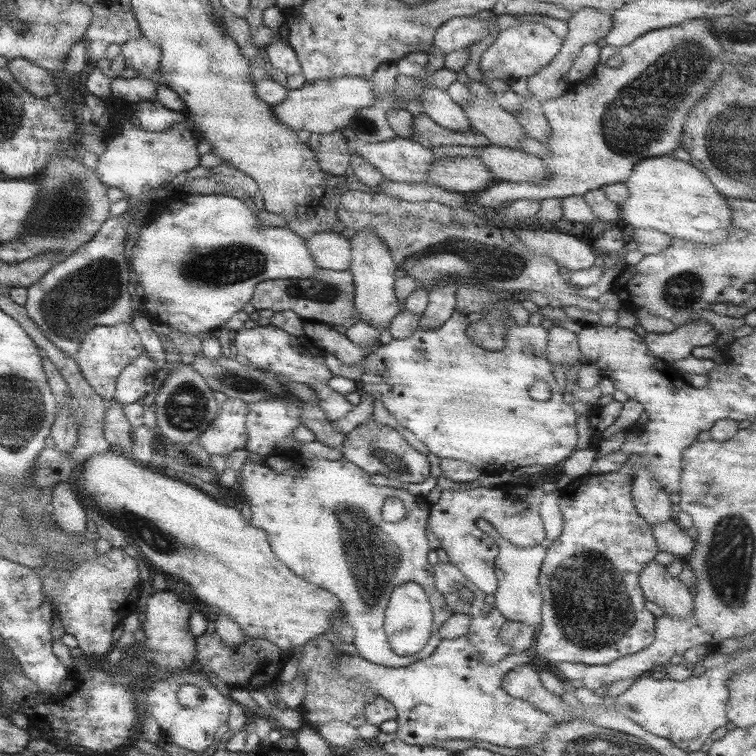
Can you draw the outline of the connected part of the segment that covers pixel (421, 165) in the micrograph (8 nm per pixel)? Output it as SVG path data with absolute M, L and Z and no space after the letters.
M395 136L392 140L379 142L376 144L365 143L362 141L347 140L349 149L357 154L364 162L376 167L376 170L390 182L420 182L426 183L429 179L429 170L437 161L438 157L428 148L410 140Z

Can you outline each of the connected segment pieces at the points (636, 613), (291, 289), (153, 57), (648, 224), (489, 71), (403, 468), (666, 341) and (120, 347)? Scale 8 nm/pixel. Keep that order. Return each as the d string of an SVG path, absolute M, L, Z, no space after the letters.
M627 456L622 466L601 475L586 474L578 480L566 481L558 488L558 506L562 513L562 532L547 548L540 569L539 585L543 598L542 620L536 630L532 654L557 662L579 662L605 665L622 656L640 652L655 635L656 617L646 609L647 598L639 585L639 575L659 548L651 524L636 510L632 483L635 460Z
M321 269L310 279L264 280L254 290L250 304L256 309L274 313L290 310L305 322L340 325L347 329L360 321L354 307L354 280L349 271Z
M141 36L136 40L125 42L121 45L121 49L125 65L136 72L136 77L152 79L154 72L159 69L161 59L157 44L152 44Z
M670 155L648 158L636 163L628 180L623 182L629 190L628 200L621 208L621 224L630 224L635 229L652 229L667 234L671 238L687 240L700 245L712 245L724 242L733 227L733 210L727 198L718 192L712 181L692 163L675 159Z
M522 22L499 32L496 40L483 52L478 69L484 81L503 80L509 83L520 78L529 79L558 54L563 40L542 23Z
M370 418L352 432L346 434L343 440L343 460L355 464L364 472L389 475L400 482L420 484L430 476L430 463L426 455L414 449L398 431L390 426L384 426Z
M698 320L686 325L677 325L669 334L642 333L642 340L649 352L666 365L691 356L696 347L715 344L720 333L706 321Z
M114 324L114 326L96 326L84 336L76 356L80 372L85 376L94 392L105 401L113 400L118 375L138 356L144 355L145 348L131 324Z

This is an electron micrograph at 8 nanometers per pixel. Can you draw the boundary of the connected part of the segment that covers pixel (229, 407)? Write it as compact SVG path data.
M227 398L220 404L218 416L196 440L206 454L226 456L234 450L242 450L247 445L246 420L248 405L240 399Z

